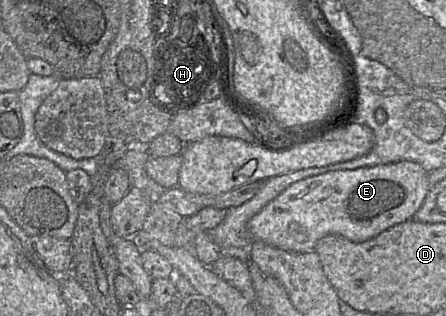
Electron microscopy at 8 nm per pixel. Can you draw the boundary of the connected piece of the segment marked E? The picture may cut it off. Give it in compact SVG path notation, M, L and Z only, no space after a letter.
M412 161L330 171L291 184L250 219L248 231L253 241L263 241L295 253L314 251L317 242L330 234L341 235L355 243L365 242L396 224L412 219L429 190L429 173L420 164Z

